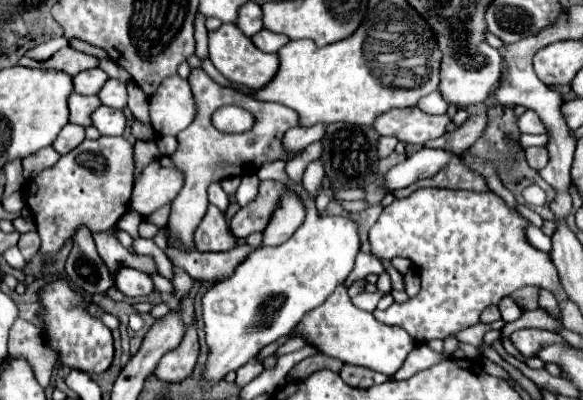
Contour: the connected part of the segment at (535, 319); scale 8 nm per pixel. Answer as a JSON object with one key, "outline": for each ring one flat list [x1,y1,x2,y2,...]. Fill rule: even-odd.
{"outline":[[536,309,536,311,526,311,526,313,522,313,522,317,520,317,520,319,512,321,512,323,506,323,506,327,500,331,500,340,504,337,508,337,510,333,514,333,516,329,524,329,524,327,554,329,554,331,556,331,560,325,558,325,558,321,556,321,554,317,550,317,546,311,540,311,540,309]]}

